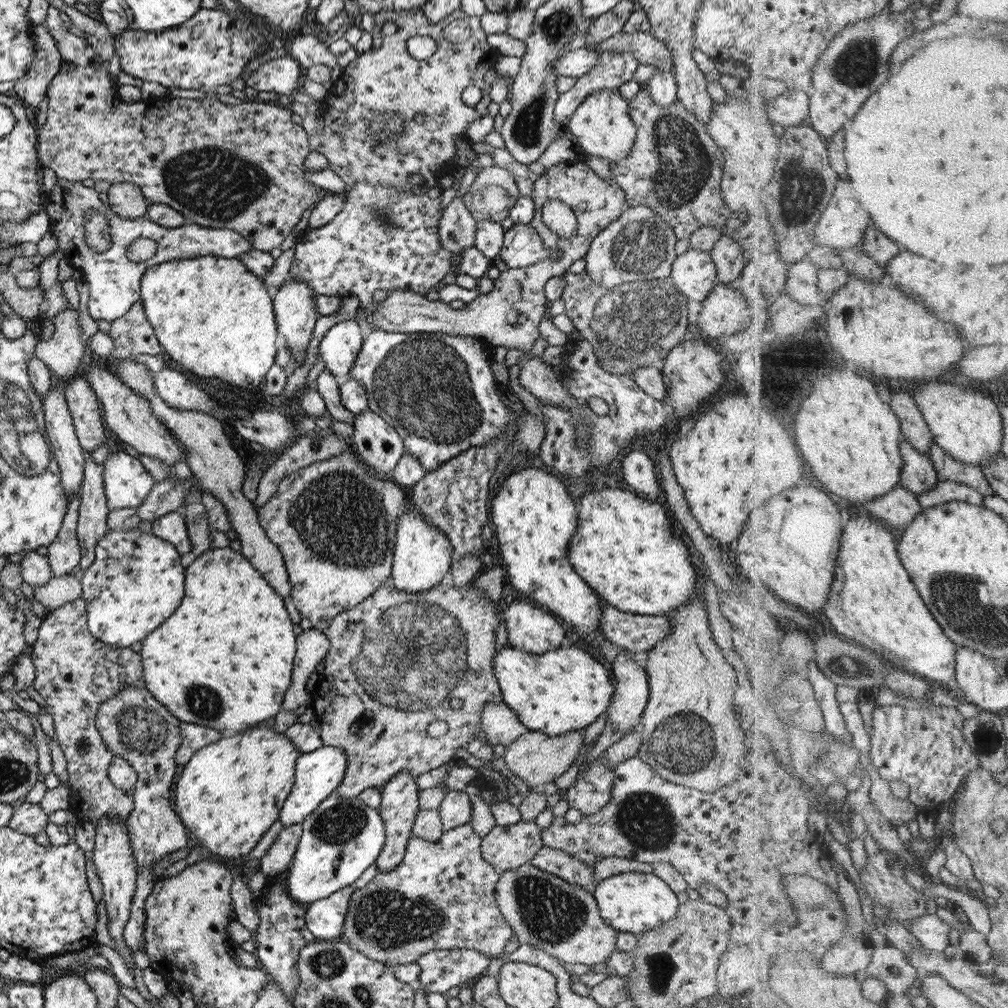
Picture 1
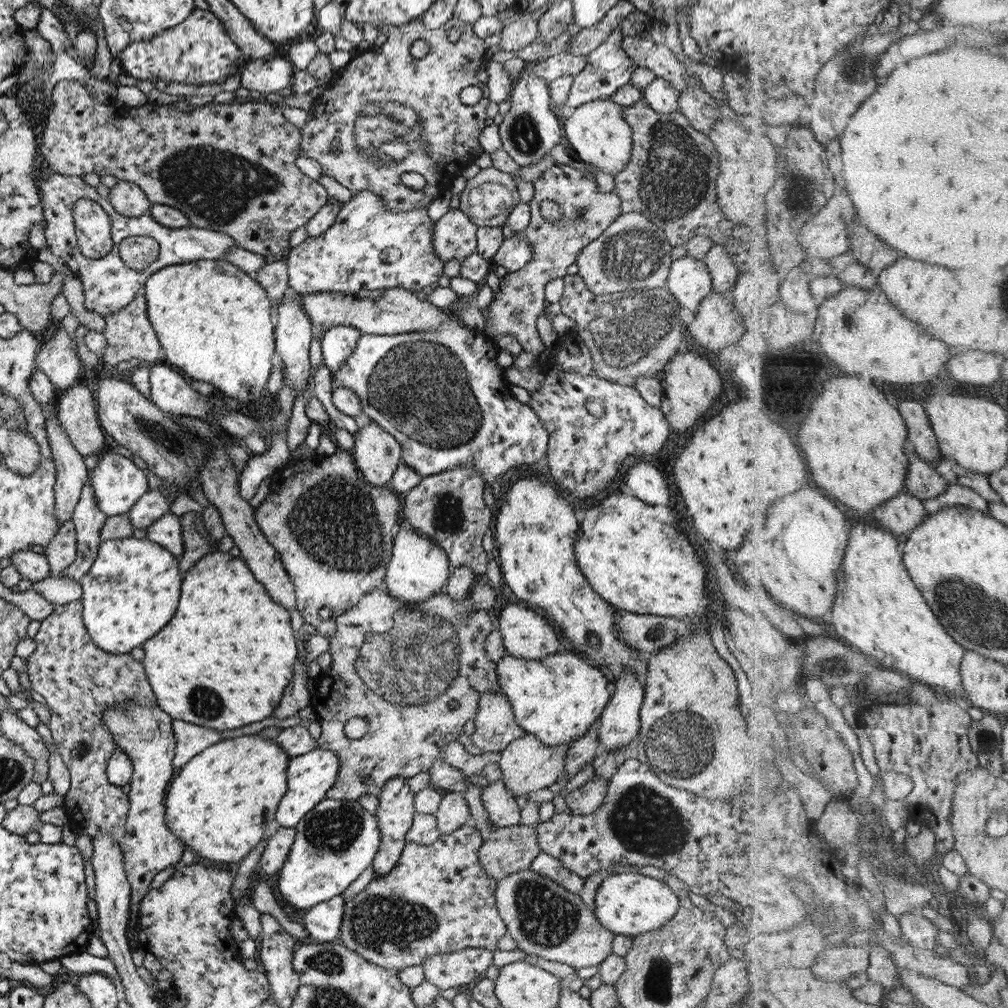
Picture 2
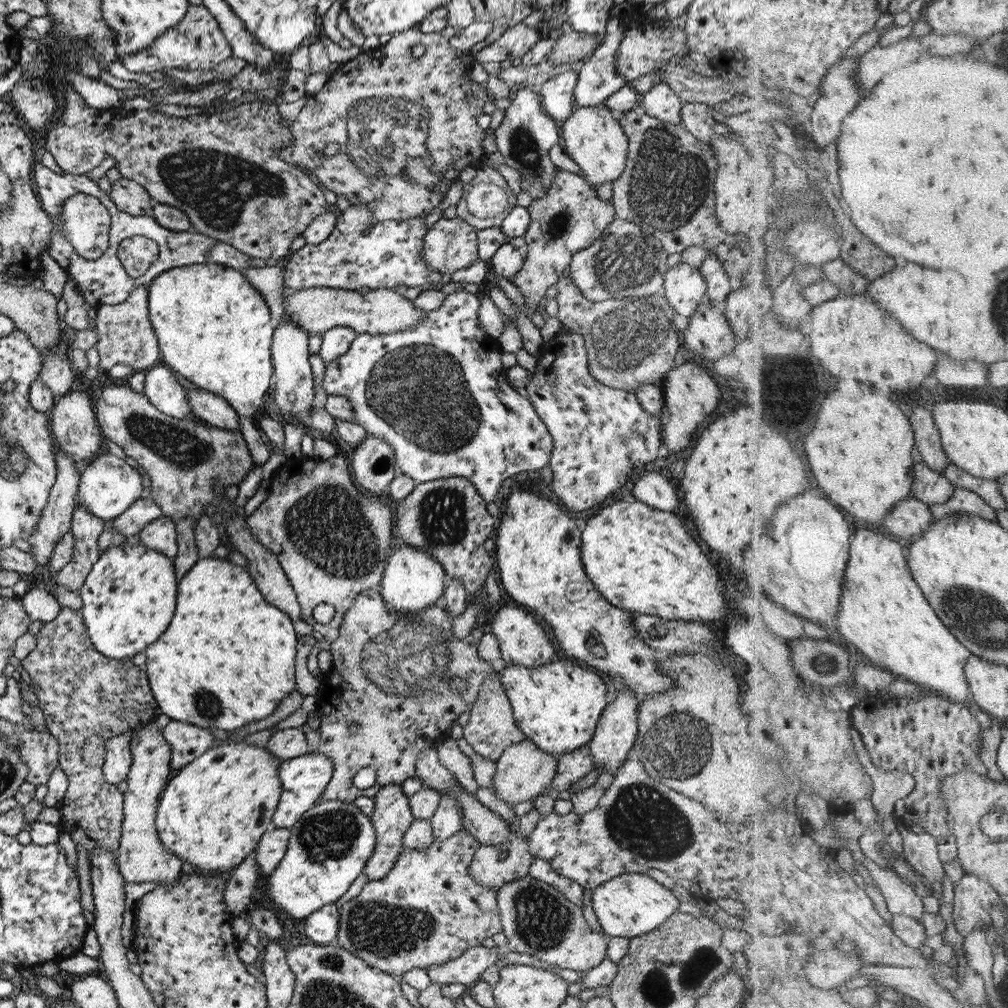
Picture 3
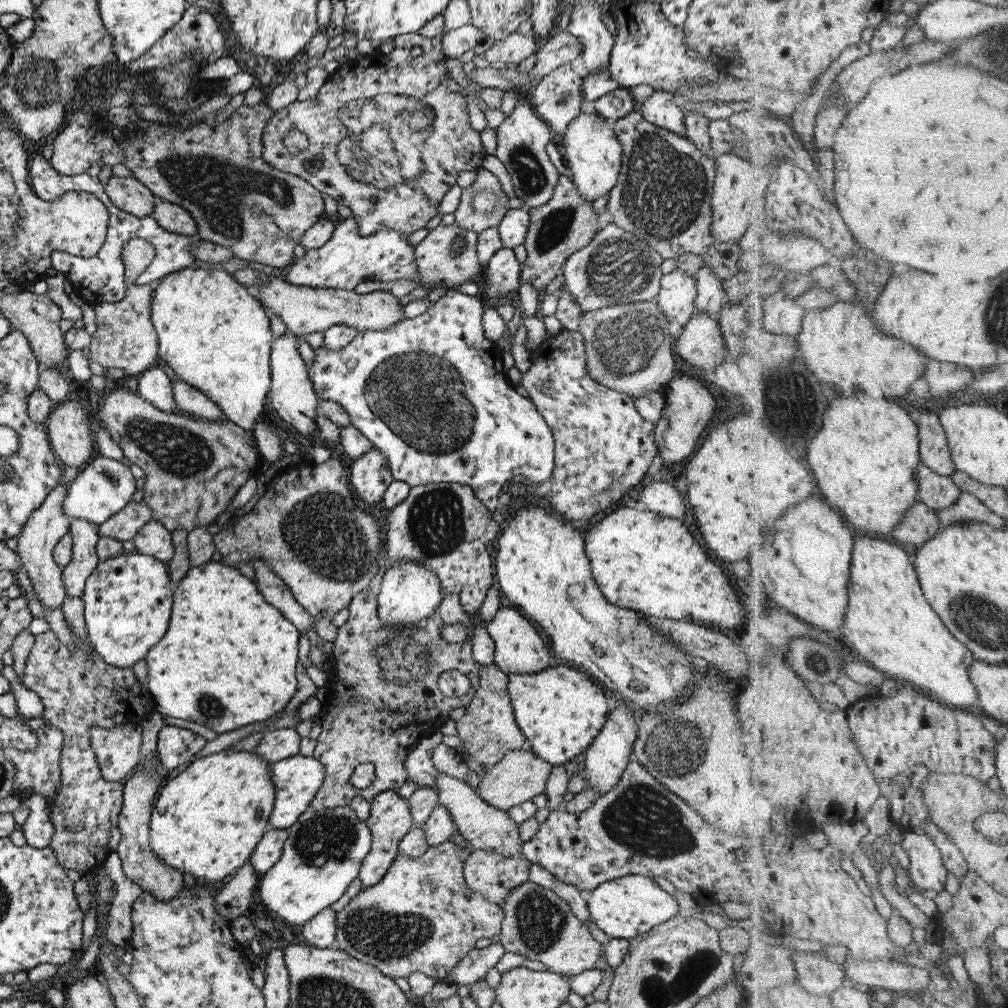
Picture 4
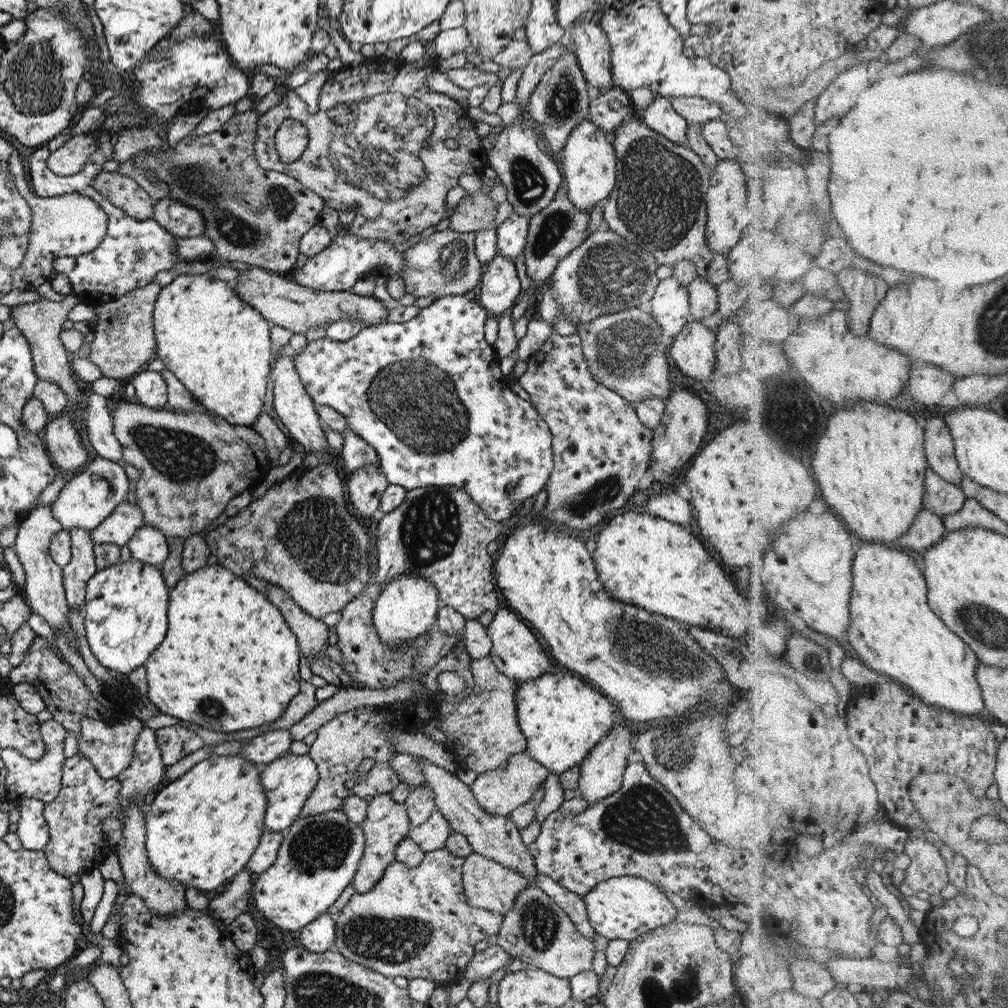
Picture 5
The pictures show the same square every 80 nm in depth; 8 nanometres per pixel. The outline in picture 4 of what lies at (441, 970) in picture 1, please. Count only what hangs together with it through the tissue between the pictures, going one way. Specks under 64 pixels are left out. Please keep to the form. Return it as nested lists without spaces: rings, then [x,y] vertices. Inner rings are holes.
[[[491,943],[484,948],[473,947],[467,954],[446,972],[445,980],[452,980],[457,985],[470,985],[481,980],[489,968],[497,964],[503,956],[504,948],[499,943]]]

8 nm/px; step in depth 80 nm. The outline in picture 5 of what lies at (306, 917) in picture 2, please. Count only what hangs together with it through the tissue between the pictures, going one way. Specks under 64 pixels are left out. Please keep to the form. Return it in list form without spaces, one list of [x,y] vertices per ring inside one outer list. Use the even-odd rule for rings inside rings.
[[[322,912],[297,931],[299,942],[304,949],[320,953],[326,951],[331,944],[334,944],[334,919],[327,912]]]

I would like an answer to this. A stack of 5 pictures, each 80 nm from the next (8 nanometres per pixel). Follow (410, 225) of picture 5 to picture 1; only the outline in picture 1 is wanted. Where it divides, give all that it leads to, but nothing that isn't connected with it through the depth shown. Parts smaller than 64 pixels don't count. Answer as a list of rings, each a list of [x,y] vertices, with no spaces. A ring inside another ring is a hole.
[[[421,8],[407,9],[404,11],[379,11],[373,16],[373,28],[377,32],[385,21],[394,22],[399,29],[392,35],[378,34],[381,44],[377,48],[371,47],[364,53],[355,57],[342,69],[338,78],[332,78],[327,84],[327,92],[324,103],[319,102],[319,114],[323,118],[323,128],[320,134],[307,135],[308,148],[323,154],[328,162],[327,169],[332,170],[351,188],[355,181],[367,181],[388,187],[395,187],[398,191],[411,191],[413,194],[435,192],[436,169],[452,174],[457,163],[453,159],[455,141],[465,140],[465,130],[472,120],[487,115],[490,85],[485,84],[483,75],[491,69],[491,65],[498,62],[498,51],[492,49],[483,40],[483,36],[468,38],[463,43],[449,43],[441,35],[441,22],[430,23],[423,14]],[[411,36],[430,36],[436,42],[435,52],[425,60],[415,60],[406,51],[406,40]],[[466,86],[476,86],[481,91],[481,100],[475,106],[466,106],[461,101],[461,91]],[[420,114],[425,116],[424,121],[417,123],[413,116]],[[374,136],[383,138],[387,146],[397,146],[397,162],[387,164],[383,159],[369,158],[365,160],[365,150],[361,150],[361,140],[371,140]],[[409,174],[419,174],[423,181],[418,185],[412,185],[407,181]]]

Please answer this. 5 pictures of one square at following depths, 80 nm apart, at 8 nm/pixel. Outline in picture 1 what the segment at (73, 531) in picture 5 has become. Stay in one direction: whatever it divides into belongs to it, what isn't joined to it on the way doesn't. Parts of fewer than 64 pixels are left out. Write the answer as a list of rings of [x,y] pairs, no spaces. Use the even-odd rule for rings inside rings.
[[[83,452],[83,476],[76,518],[76,537],[80,550],[77,566],[81,570],[88,568],[94,560],[95,544],[107,532],[106,518],[109,511],[103,492],[103,465],[97,464],[91,453]]]

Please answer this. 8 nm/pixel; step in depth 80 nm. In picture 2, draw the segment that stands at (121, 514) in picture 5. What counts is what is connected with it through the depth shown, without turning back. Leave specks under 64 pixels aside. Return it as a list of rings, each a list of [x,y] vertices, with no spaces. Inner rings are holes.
[[[158,489],[145,491],[128,510],[128,519],[135,528],[146,528],[164,513],[169,512],[168,498]]]

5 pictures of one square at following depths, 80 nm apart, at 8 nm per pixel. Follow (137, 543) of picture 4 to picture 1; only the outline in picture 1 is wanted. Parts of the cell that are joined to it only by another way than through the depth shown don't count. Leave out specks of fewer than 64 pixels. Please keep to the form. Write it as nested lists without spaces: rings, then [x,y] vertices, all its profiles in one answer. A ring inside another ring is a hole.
[[[181,510],[165,513],[152,522],[152,532],[155,536],[169,542],[177,553],[187,555],[191,545],[185,528],[185,519]]]

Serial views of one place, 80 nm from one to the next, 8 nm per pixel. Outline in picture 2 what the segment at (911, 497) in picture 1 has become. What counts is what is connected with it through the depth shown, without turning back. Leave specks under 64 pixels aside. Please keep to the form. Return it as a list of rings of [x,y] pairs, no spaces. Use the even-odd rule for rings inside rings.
[[[901,491],[874,510],[874,516],[891,533],[909,536],[929,515],[923,501]]]

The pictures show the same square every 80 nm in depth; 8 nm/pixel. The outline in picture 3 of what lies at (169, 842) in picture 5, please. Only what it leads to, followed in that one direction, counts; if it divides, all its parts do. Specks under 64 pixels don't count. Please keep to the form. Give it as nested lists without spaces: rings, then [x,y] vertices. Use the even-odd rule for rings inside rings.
[[[243,740],[209,747],[203,754],[181,767],[160,793],[155,827],[161,844],[170,853],[177,855],[181,862],[185,860],[193,870],[205,875],[219,875],[219,872],[235,868],[255,850],[261,835],[267,831],[267,825],[271,822],[282,791],[278,768],[280,760],[265,747],[245,744]]]

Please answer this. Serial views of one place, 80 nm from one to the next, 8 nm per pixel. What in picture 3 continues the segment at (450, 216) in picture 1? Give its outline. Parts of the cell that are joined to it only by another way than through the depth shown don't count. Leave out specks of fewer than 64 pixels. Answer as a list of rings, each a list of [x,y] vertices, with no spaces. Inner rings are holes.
[[[440,218],[426,230],[422,242],[423,260],[440,276],[470,265],[476,255],[476,228],[463,219]]]

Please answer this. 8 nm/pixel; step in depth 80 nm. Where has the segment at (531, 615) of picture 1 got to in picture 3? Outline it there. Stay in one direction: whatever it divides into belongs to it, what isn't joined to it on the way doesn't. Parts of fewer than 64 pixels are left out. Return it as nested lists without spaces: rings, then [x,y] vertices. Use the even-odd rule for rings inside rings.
[[[509,604],[495,612],[489,628],[491,628],[490,633],[498,640],[502,665],[515,663],[526,667],[536,667],[554,659],[555,646],[535,619],[521,608],[509,606]]]

